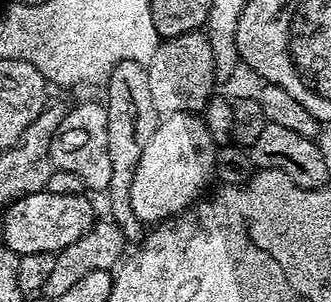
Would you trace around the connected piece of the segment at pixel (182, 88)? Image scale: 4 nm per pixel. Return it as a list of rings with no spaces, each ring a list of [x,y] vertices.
[[[205,32],[185,33],[179,37],[165,38],[152,55],[148,71],[148,84],[152,103],[160,115],[172,113],[201,114],[211,97],[215,96],[214,59],[212,44]]]

